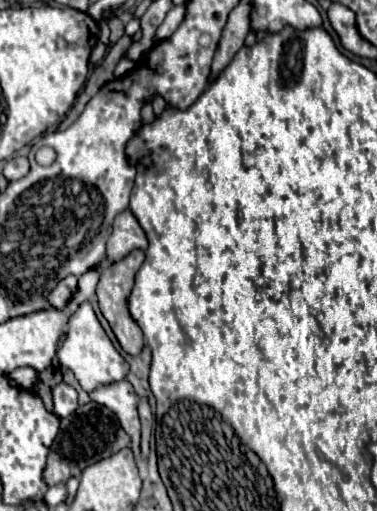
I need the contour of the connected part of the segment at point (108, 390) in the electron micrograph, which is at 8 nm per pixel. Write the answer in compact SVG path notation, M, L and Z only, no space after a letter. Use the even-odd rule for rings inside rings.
M122 380L122 382L102 386L96 392L92 392L90 396L94 402L104 404L118 416L120 426L132 438L130 448L134 452L134 458L140 460L140 420L138 420L138 410L136 410L138 394L130 386L130 382Z

